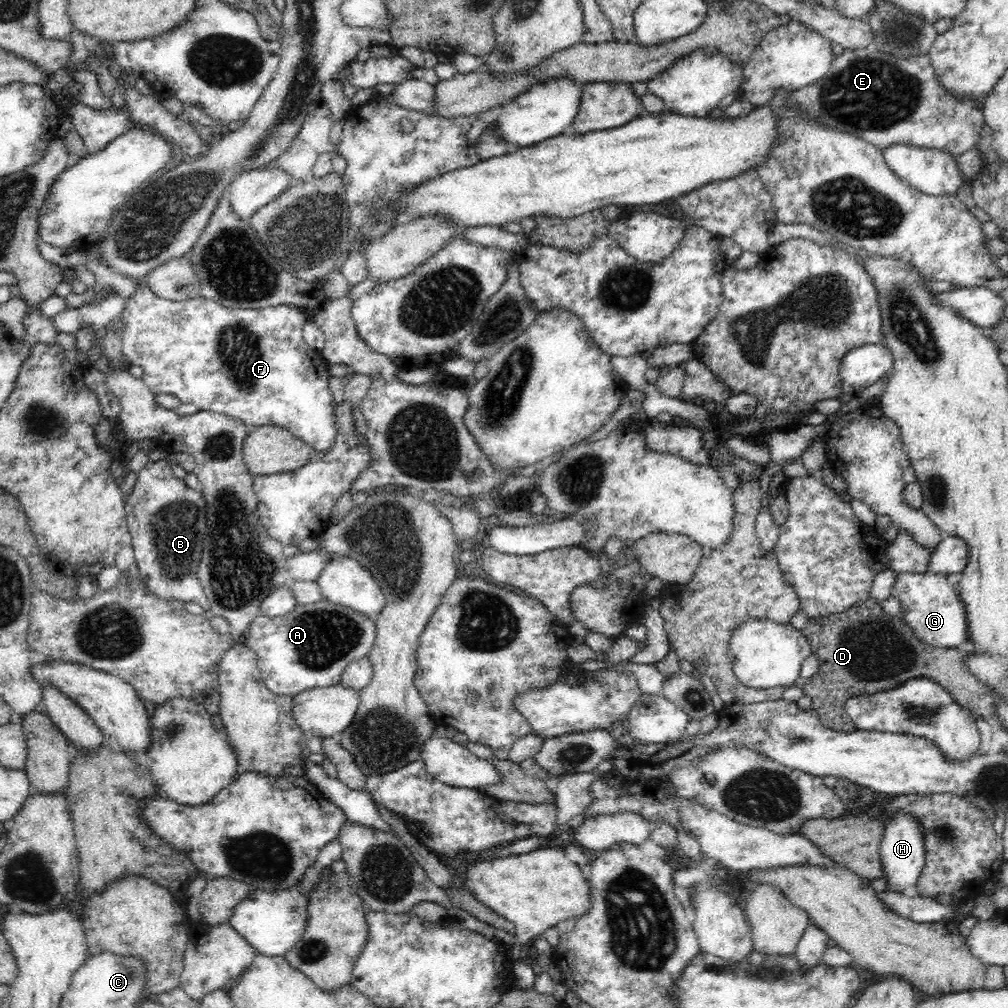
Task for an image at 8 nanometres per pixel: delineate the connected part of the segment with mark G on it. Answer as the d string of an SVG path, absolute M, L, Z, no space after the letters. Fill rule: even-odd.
M897 572L890 596L900 602L900 616L916 638L934 648L966 646L967 618L953 581L944 574Z

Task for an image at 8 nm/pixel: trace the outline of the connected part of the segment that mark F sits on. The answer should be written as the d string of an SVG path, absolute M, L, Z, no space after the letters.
M139 282L135 287L132 296L129 296L123 303L121 341L124 356L128 357L129 363L134 366L141 366L143 369L143 381L146 386L156 394L172 394L180 400L181 404L194 404L198 411L210 411L217 414L224 414L237 421L241 421L248 429L260 426L278 426L284 428L292 435L300 438L300 441L310 447L315 452L328 453L333 448L337 436L337 429L334 423L335 403L332 393L329 391L329 363L321 351L310 348L305 344L303 328L308 324L306 316L294 306L280 305L267 306L253 309L252 307L226 307L218 302L207 298L196 296L182 300L180 302L166 300L156 296L152 289L144 282Z

